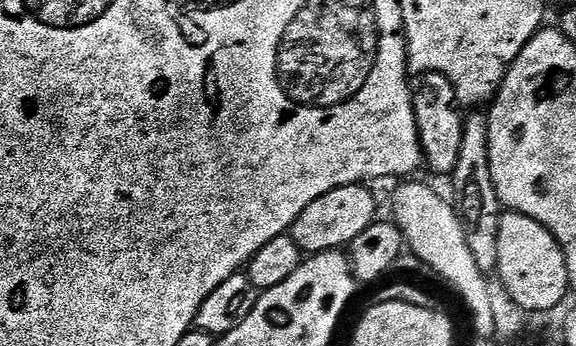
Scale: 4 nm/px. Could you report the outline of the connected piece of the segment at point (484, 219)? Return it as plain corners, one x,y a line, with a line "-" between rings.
480,111
465,118
462,148
458,155
455,171
450,175
454,189
453,209
456,210
462,231
466,237
466,245
473,257
484,257
488,261
488,271
495,270
497,261
497,229
500,226
502,206
493,187
493,179
489,169
488,153
488,116

